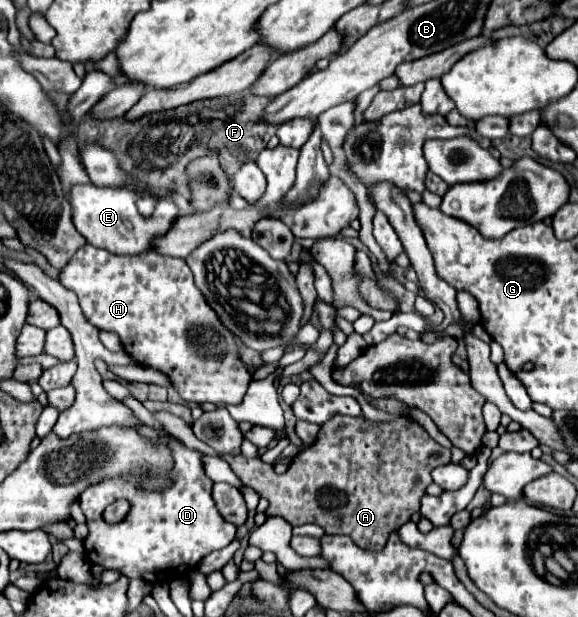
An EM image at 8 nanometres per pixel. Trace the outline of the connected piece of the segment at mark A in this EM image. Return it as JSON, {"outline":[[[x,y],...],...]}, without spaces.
{"outline":[[[334,416],[320,428],[316,442],[308,450],[300,452],[284,474],[276,474],[274,466],[264,464],[260,458],[244,458],[242,454],[222,458],[230,464],[232,472],[240,478],[242,484],[254,488],[262,498],[270,502],[266,516],[282,516],[292,526],[314,522],[322,526],[326,534],[350,536],[356,546],[378,552],[386,546],[390,532],[398,530],[410,520],[414,512],[420,510],[424,490],[432,484],[430,472],[436,466],[450,464],[450,450],[432,440],[428,432],[408,416],[400,416],[394,422]]]}

